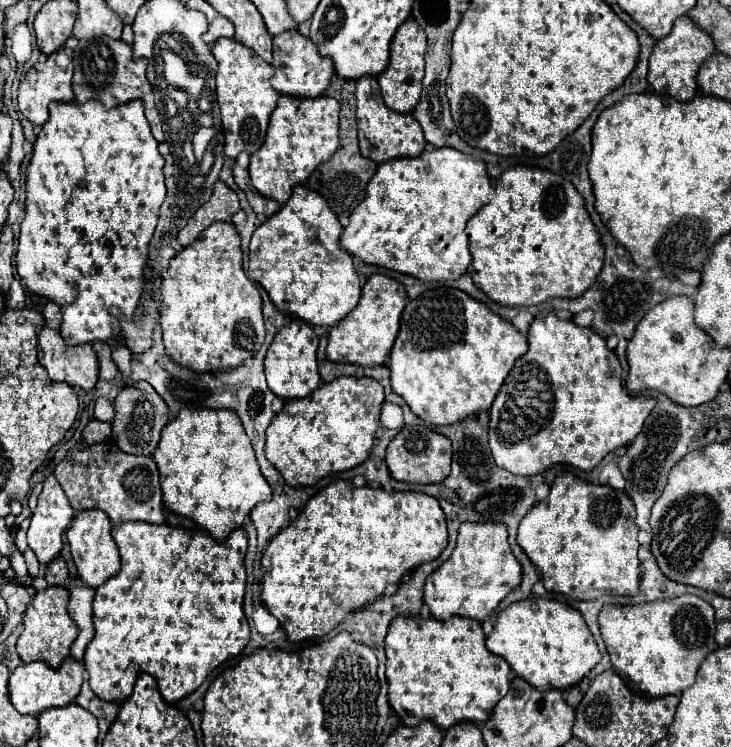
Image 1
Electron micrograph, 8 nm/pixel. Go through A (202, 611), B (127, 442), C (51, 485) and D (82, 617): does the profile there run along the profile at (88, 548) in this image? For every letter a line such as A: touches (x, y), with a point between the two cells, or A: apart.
A: touches (119, 558)
B: apart
C: touches (70, 522)
D: touches (86, 582)

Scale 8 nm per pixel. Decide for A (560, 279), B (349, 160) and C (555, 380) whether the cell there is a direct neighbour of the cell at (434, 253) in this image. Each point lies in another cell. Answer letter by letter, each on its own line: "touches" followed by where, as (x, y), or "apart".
A: touches (470, 218)
B: touches (365, 191)
C: apart

